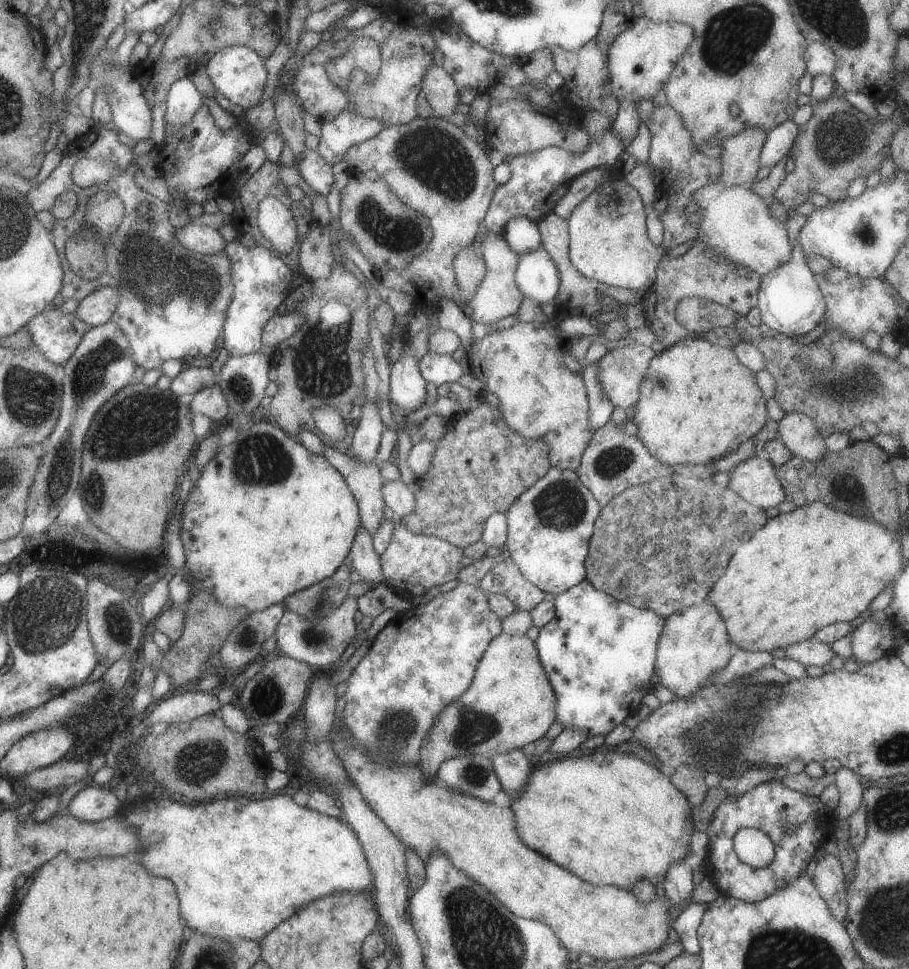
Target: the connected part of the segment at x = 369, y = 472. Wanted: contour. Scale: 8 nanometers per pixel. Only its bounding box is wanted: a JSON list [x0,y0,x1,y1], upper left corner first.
[321,445,384,534]

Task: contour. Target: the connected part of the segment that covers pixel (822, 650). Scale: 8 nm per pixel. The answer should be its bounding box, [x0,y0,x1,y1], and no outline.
[783,640,835,668]

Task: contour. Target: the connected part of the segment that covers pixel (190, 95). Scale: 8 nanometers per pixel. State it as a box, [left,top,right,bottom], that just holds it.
[164,76,202,129]

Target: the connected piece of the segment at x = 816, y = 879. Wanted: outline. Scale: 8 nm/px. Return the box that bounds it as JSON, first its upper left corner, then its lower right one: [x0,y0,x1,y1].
[811,854,846,922]

